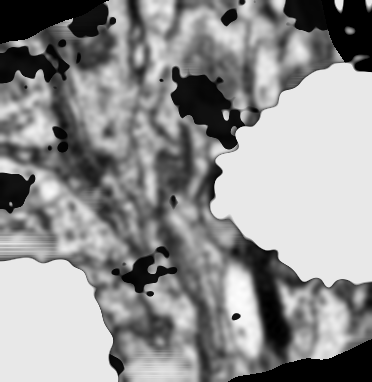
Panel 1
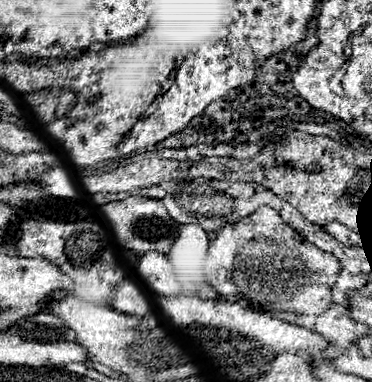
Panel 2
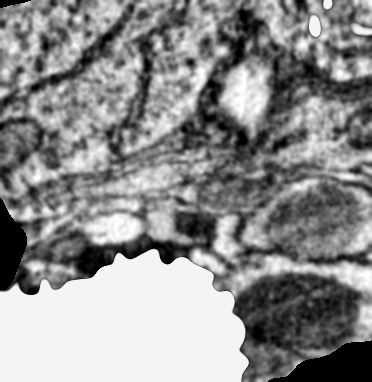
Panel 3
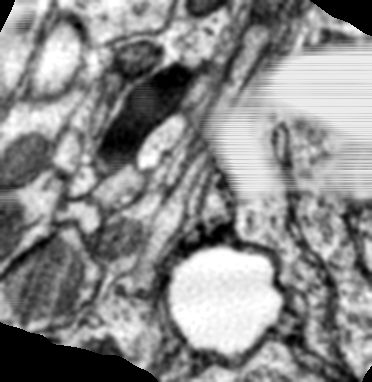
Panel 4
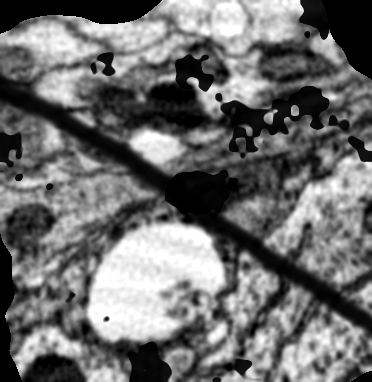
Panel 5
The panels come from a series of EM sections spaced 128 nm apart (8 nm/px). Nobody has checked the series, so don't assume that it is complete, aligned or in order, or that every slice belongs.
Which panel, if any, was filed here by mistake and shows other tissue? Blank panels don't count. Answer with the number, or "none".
none

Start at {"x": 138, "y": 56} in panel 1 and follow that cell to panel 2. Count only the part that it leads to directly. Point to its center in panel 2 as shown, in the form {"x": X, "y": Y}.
{"x": 337, "y": 230}

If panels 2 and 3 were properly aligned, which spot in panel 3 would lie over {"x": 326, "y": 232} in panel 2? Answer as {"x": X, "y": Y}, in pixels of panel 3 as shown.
{"x": 342, "y": 168}

